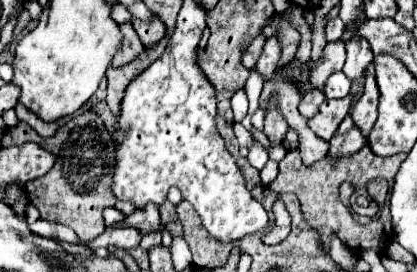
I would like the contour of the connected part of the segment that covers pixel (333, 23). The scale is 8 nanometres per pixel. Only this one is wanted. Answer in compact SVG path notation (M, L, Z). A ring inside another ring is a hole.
M333 18L333 20L329 20L329 22L327 22L327 28L325 28L325 32L327 32L327 40L329 40L329 42L331 42L331 40L339 40L341 34L343 34L343 30L345 30L345 24L343 24L341 18Z

